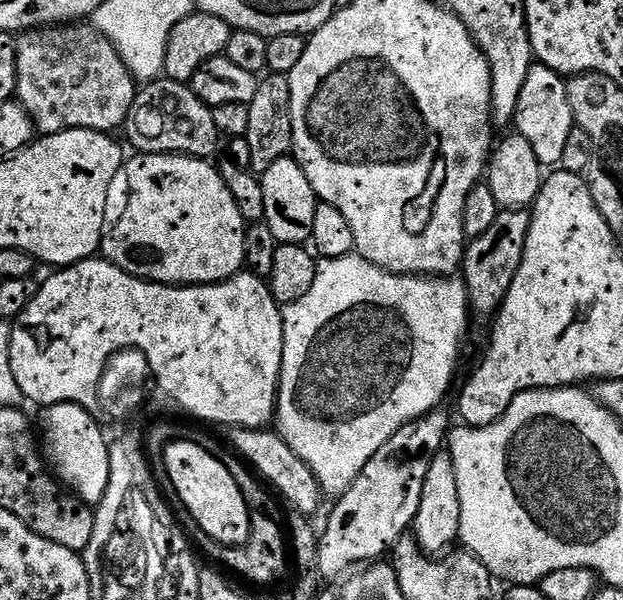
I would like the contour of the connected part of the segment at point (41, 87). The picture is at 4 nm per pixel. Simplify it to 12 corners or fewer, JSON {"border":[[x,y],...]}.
{"border":[[95,29],[18,50],[18,92],[56,128],[123,127],[138,86]]}

